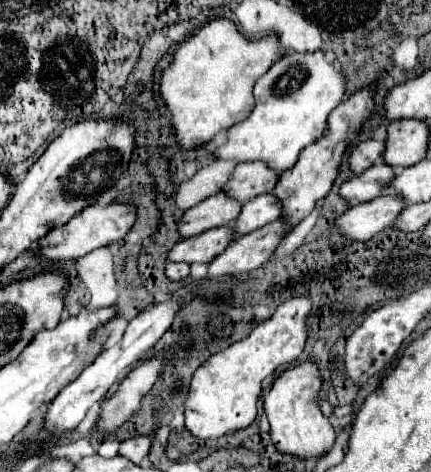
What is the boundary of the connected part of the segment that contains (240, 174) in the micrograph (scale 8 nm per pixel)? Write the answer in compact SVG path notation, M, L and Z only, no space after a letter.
M242 162L236 166L232 178L222 188L226 194L234 196L240 202L268 194L278 182L278 172L268 168L264 162Z

